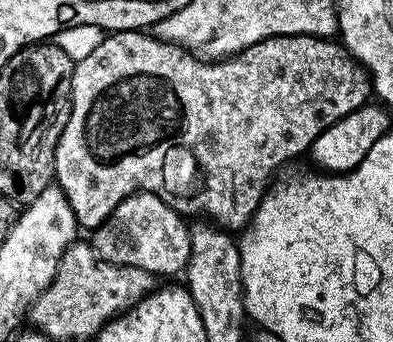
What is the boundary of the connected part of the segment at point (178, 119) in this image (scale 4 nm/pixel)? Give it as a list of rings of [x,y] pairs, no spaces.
[[[145,30],[115,31],[103,37],[99,47],[92,53],[88,53],[88,57],[75,62],[70,86],[68,125],[64,125],[64,133],[54,150],[54,179],[56,186],[64,193],[79,228],[82,229],[100,226],[110,216],[112,209],[120,205],[120,201],[124,201],[137,191],[147,191],[160,197],[160,201],[164,201],[173,211],[183,217],[207,215],[210,218],[207,220],[213,221],[223,229],[231,229],[230,227],[240,229],[253,218],[254,212],[258,210],[258,205],[262,202],[262,197],[266,194],[268,184],[271,182],[270,174],[277,167],[284,166],[289,159],[296,158],[301,151],[309,152],[316,139],[329,126],[366,105],[371,95],[372,84],[365,67],[347,53],[341,42],[330,37],[274,35],[271,39],[245,47],[237,55],[217,61],[207,61],[183,51],[175,43],[155,39],[153,34]]]

